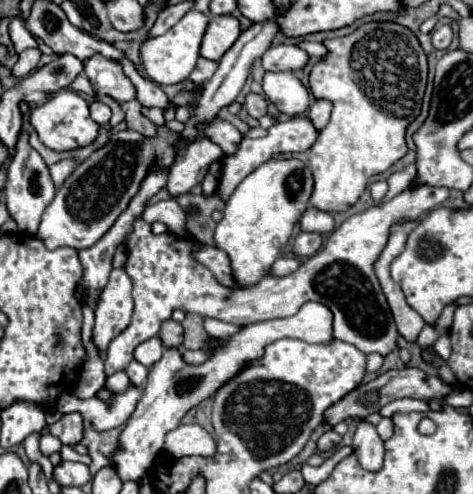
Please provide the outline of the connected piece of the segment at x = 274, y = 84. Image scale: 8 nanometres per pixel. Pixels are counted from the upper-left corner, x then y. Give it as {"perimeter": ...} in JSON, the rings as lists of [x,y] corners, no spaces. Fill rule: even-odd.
{"perimeter":[[[267,71],[263,79],[263,91],[267,99],[273,101],[275,107],[289,117],[301,115],[309,107],[309,91],[291,71]]]}

